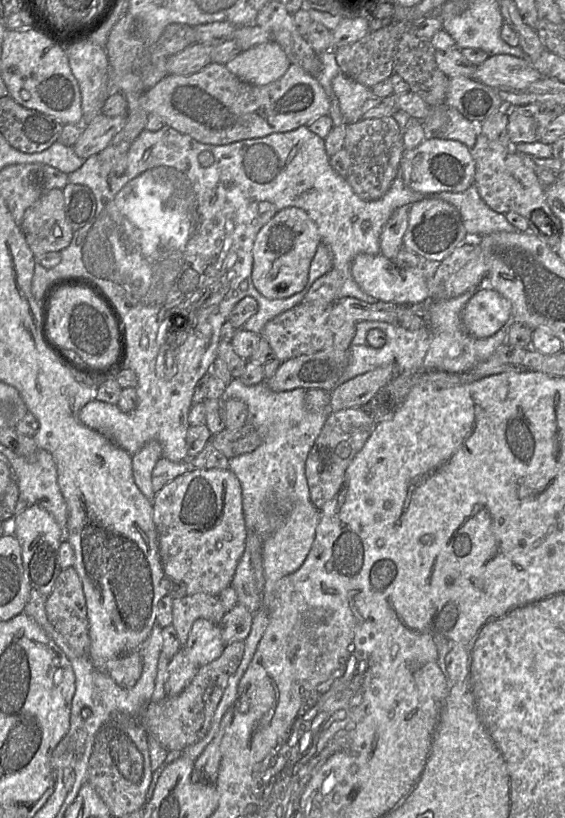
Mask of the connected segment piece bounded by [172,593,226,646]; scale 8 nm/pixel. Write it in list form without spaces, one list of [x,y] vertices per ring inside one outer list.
[[[196,593],[173,599],[172,626],[180,644],[186,644],[192,625],[197,619],[204,618],[219,624],[225,613],[218,596],[215,595]]]

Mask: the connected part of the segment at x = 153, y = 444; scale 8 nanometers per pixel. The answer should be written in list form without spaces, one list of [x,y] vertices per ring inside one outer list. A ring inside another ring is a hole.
[[[155,440],[147,442],[132,455],[134,482],[140,492],[151,502],[156,494],[152,487],[152,471],[160,458],[162,458],[162,447]]]

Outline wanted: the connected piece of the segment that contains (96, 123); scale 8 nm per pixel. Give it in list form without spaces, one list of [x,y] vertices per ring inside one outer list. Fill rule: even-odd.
[[[100,113],[89,123],[82,123],[84,126],[83,132],[72,146],[75,154],[85,160],[98,154],[124,127],[126,121],[127,113],[116,117],[109,117]]]

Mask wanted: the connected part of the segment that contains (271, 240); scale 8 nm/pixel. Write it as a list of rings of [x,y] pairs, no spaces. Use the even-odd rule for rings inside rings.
[[[287,207],[277,212],[256,235],[253,248],[252,281],[265,298],[286,299],[305,287],[311,261],[321,237],[317,225],[306,211]]]

